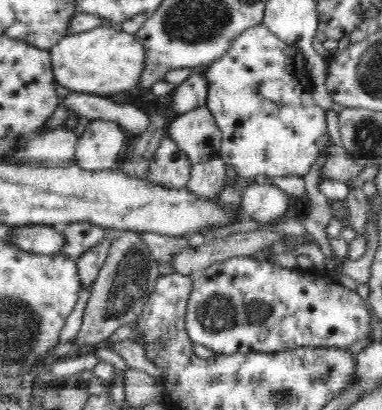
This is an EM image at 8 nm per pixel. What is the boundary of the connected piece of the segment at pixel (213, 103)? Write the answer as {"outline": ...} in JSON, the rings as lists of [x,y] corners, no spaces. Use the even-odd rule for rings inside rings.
{"outline":[[[264,21],[250,26],[231,41],[231,48],[219,60],[207,64],[202,76],[207,79],[209,94],[206,108],[213,114],[215,123],[222,133],[219,156],[236,170],[235,186],[223,186],[217,201],[241,210],[243,192],[261,174],[273,176],[304,177],[313,164],[319,160],[321,152],[327,148],[331,137],[326,124],[326,112],[314,99],[314,86],[308,79],[304,55],[296,46],[290,46],[269,31]]]}

